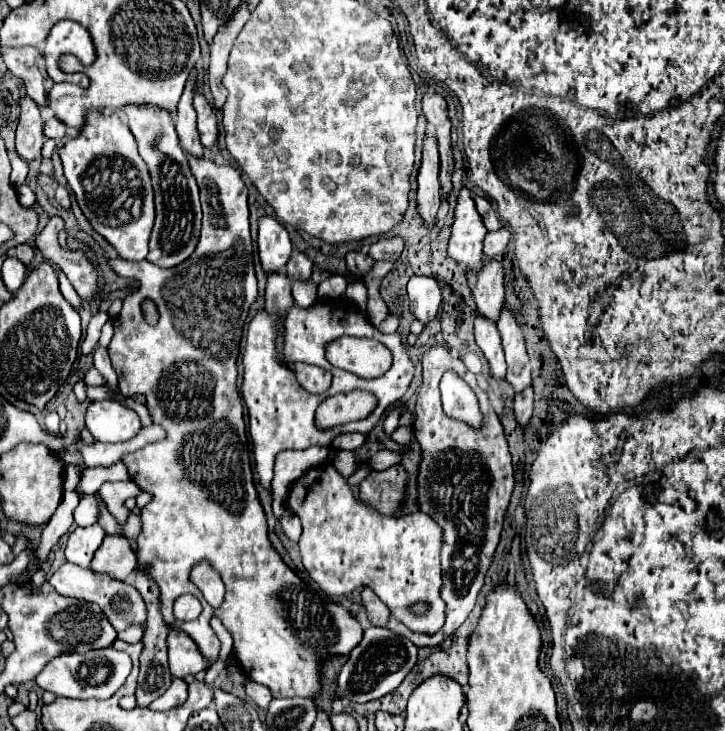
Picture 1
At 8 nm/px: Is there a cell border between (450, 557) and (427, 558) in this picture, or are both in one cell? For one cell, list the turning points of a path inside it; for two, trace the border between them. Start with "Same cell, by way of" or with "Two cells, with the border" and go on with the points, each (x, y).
Two cells, with the border (446, 612), (447, 604), (441, 595), (442, 565), (440, 550), (442, 547), (442, 528), (439, 527), (438, 522), (432, 516), (419, 512)

